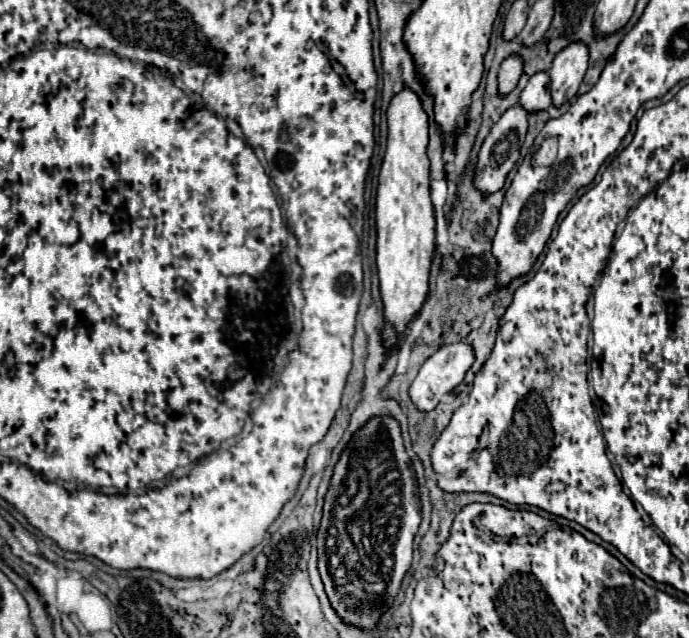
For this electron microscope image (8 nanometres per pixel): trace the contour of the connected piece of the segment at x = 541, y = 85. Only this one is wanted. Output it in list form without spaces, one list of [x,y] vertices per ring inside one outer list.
[[[536,73],[534,77],[530,77],[528,85],[520,95],[520,107],[528,113],[536,113],[536,111],[548,109],[550,105],[552,105],[552,99],[548,95],[548,75]]]

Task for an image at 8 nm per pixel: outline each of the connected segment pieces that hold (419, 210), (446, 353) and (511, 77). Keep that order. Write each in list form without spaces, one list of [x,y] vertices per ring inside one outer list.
[[[404,87],[396,93],[388,105],[388,147],[384,155],[384,165],[378,177],[376,195],[376,263],[380,275],[380,289],[384,301],[384,343],[392,347],[396,335],[404,331],[408,321],[420,311],[428,295],[428,275],[430,261],[434,253],[434,207],[430,201],[430,159],[426,155],[428,147],[428,115],[422,109],[420,97]]]
[[[452,343],[440,347],[424,361],[408,395],[418,411],[432,411],[438,399],[462,383],[468,367],[474,363],[474,351],[466,343]]]
[[[510,55],[500,65],[500,71],[498,71],[498,93],[500,93],[500,97],[508,95],[518,85],[520,75],[522,75],[522,59],[516,59],[516,55]]]

